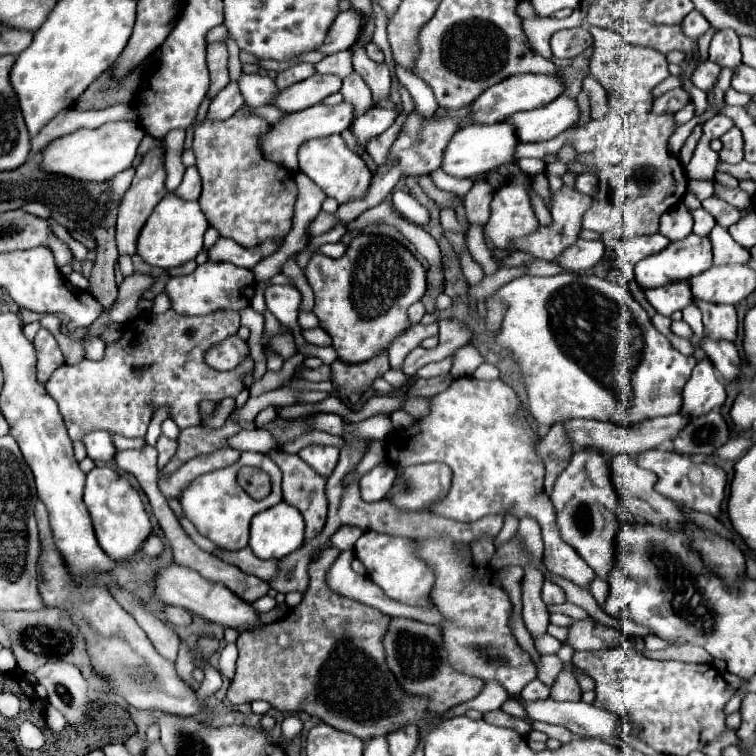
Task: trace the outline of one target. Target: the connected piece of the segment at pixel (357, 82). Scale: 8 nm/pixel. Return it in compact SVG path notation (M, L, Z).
M352 72L348 78L344 78L344 84L342 84L342 90L340 92L342 92L344 100L354 106L356 116L366 114L372 108L370 88L366 86L366 82L356 72Z

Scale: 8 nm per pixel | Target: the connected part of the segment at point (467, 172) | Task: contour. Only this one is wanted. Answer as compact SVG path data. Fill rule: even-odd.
M506 122L470 124L466 128L460 128L454 134L454 138L450 140L450 144L446 148L446 154L444 154L442 170L450 176L456 176L456 178L470 178L470 176L490 172L498 166L512 164L518 144L520 144L520 140L514 136L514 130Z

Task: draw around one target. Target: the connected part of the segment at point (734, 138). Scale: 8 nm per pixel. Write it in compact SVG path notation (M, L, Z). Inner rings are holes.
M732 128L720 140L722 140L722 150L718 152L720 158L724 162L730 162L730 164L742 162L742 158L744 158L744 140L742 140L742 132L740 130Z

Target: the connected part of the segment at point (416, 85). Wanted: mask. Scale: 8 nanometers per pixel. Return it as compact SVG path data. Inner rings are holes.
M396 68L396 74L398 74L398 80L402 82L402 86L412 94L414 110L418 110L418 114L422 114L422 116L424 114L432 116L432 110L438 110L438 104L434 100L432 88L422 78L418 78L416 74L406 72L402 68Z

